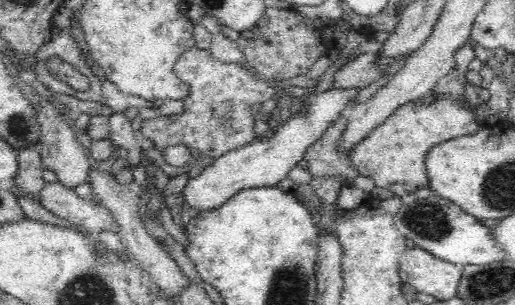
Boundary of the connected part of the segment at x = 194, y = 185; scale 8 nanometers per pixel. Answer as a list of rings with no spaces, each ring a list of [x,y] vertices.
[[[364,87],[331,88],[321,94],[309,96],[303,103],[305,116],[292,116],[283,123],[281,128],[272,130],[269,136],[257,137],[251,144],[245,144],[241,148],[226,152],[223,156],[213,159],[210,166],[200,168],[200,174],[191,176],[183,189],[184,209],[187,210],[211,210],[219,208],[245,188],[255,186],[276,186],[276,184],[288,178],[289,172],[305,158],[305,153],[310,146],[319,140],[323,133],[339,117],[347,116],[353,106],[359,102],[359,92]]]

